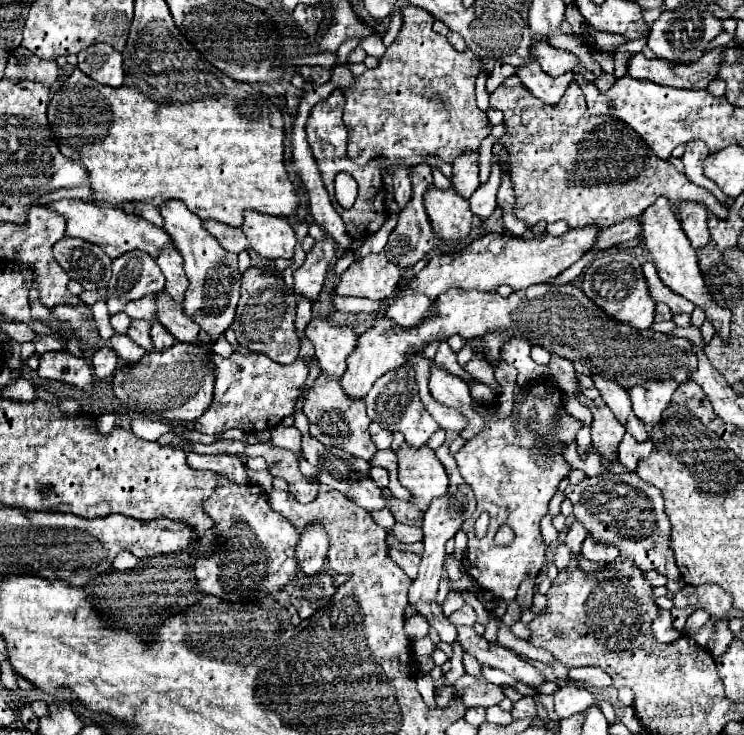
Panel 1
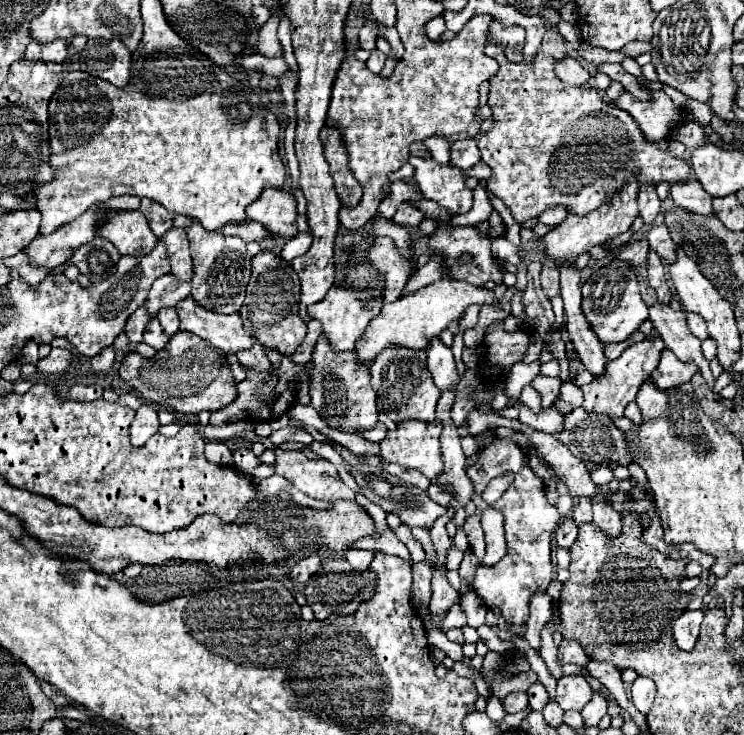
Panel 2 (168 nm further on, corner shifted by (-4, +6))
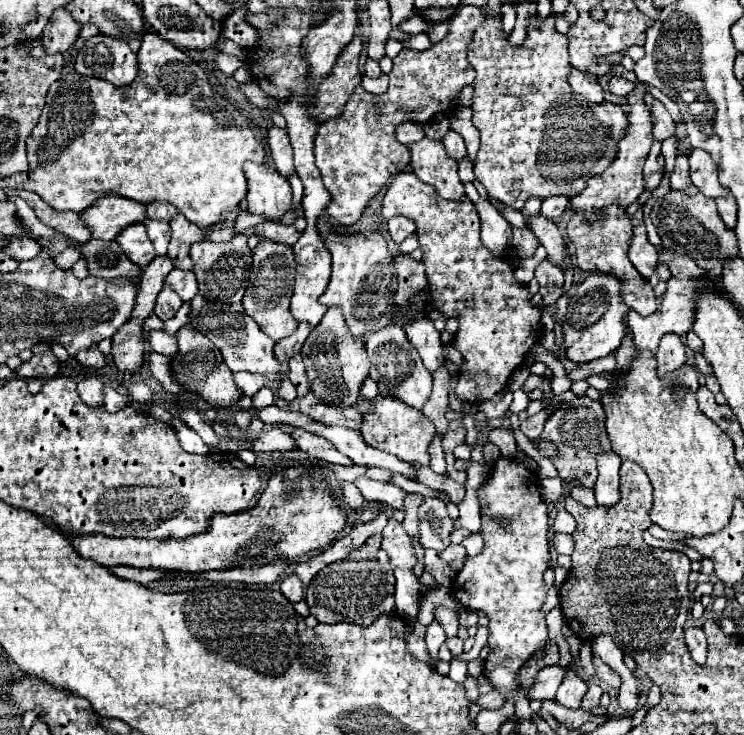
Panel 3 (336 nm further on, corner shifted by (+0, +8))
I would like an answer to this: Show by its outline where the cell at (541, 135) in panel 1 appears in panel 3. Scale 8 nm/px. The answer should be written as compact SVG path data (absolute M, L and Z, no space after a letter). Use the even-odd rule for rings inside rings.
M482 11L486 21L476 27L474 31L474 37L470 41L470 51L468 51L468 61L470 65L474 67L476 71L476 81L474 81L474 97L472 97L472 123L474 127L480 131L480 149L478 149L478 155L474 159L474 175L476 179L486 187L488 191L488 197L494 199L494 201L502 201L514 209L522 209L526 199L536 195L540 199L546 199L550 195L568 195L568 197L574 197L578 195L584 187L586 187L586 181L596 175L596 173L602 173L616 157L616 143L624 137L624 131L628 127L628 117L626 113L622 111L620 105L614 105L614 103L602 103L602 105L596 105L596 103L586 103L586 99L582 99L582 95L574 95L574 91L570 91L568 87L568 73L570 73L570 61L568 61L568 39L566 35L558 35L554 31L554 19L548 17L544 21L530 17L530 23L527 26L527 38L523 45L516 47L516 45L510 45L508 43L508 35L504 33L502 29L502 15L500 11Z

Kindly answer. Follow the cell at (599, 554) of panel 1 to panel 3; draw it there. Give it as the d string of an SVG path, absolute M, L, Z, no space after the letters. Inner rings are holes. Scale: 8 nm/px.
M602 451L596 455L598 479L594 485L598 505L614 505L618 503L618 471L622 465L622 457L614 451Z

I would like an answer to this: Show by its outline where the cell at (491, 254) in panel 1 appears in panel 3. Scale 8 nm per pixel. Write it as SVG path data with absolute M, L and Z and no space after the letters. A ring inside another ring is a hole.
M638 83L636 89L626 97L628 99L628 107L630 107L630 113L628 113L630 127L626 129L626 135L618 143L618 159L614 159L614 163L610 163L610 167L606 167L606 171L602 171L602 175L590 177L588 183L586 183L586 189L580 195L576 195L576 197L570 199L574 211L576 213L584 213L590 221L598 219L594 215L594 209L602 209L602 207L612 205L612 203L618 203L620 207L628 207L646 189L646 181L644 181L644 175L642 175L642 167L644 167L646 155L650 153L650 147L654 143L654 137L652 137L654 117L652 117L650 109L644 103L646 93L648 93L646 85Z

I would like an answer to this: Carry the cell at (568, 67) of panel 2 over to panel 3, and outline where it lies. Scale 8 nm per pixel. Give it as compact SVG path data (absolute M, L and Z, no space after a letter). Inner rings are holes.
M572 69L570 87L592 103L604 103L604 91L602 91L598 79L594 79L594 75L586 75L586 73L580 73L578 69Z

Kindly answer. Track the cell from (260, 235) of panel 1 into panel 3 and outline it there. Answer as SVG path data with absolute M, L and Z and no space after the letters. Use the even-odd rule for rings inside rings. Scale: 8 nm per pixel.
M244 163L244 175L248 181L246 207L250 213L266 215L272 221L292 207L292 189L284 175L278 173L274 163Z

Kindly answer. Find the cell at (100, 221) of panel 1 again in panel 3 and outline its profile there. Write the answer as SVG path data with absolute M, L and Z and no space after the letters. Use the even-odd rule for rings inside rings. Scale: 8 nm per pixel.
M136 223L134 227L126 227L116 241L126 251L126 255L140 267L146 267L156 257L154 245L150 243L146 235L146 227L142 223Z

